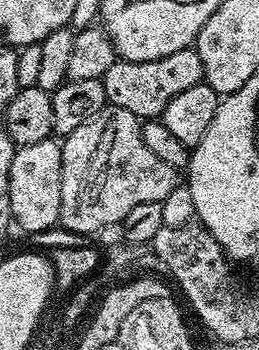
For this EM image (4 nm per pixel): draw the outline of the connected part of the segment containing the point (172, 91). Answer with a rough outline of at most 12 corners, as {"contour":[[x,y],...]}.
{"contour":[[197,49],[160,60],[116,60],[106,101],[139,120],[161,119],[204,81]]}

